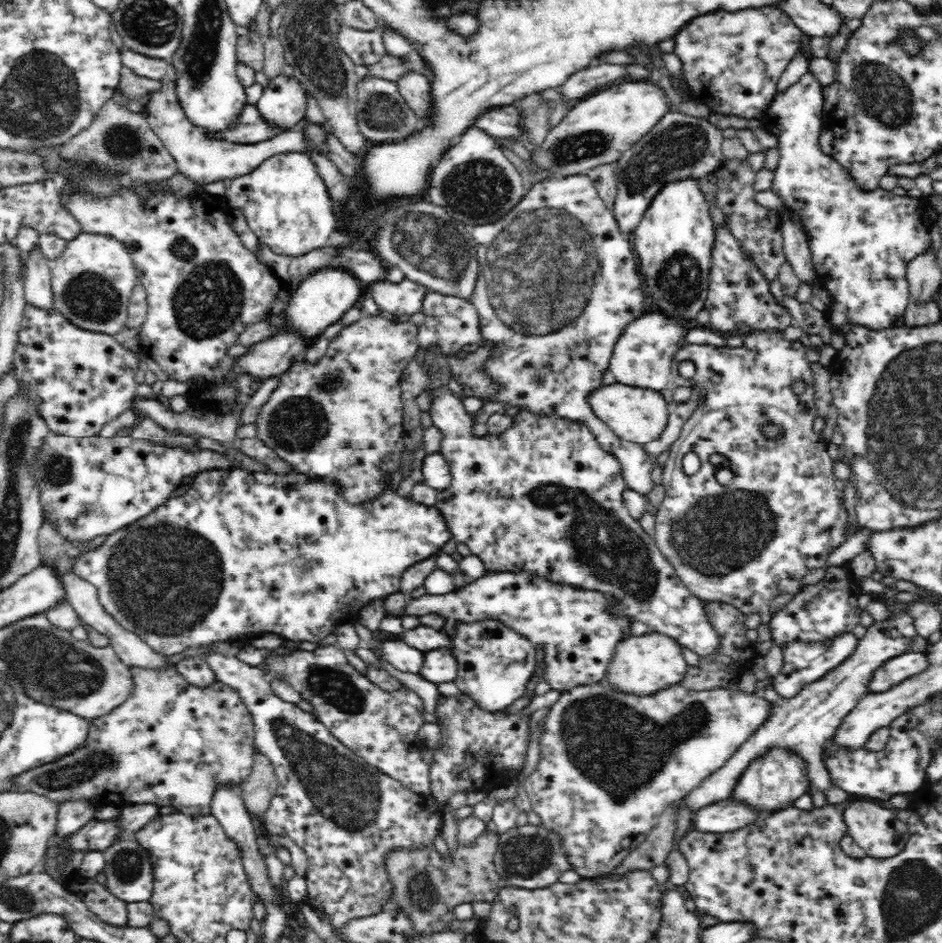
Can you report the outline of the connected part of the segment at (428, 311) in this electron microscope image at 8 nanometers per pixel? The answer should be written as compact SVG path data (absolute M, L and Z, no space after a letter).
M425 289L419 311L424 316L422 326L417 327L417 340L420 346L431 348L439 354L451 355L464 346L480 342L478 317L476 317L474 305L467 298Z

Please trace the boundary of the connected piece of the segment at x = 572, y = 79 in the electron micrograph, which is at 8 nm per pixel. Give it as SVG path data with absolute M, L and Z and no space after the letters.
M598 64L594 68L584 68L584 70L578 70L574 74L570 74L568 78L562 84L562 92L572 98L582 98L584 94L608 84L608 82L614 82L614 80L620 80L624 76L628 76L628 68L630 64Z

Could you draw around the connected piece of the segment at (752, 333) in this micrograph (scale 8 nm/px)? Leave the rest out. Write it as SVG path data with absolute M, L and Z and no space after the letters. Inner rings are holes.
M752 328L744 334L738 334L742 337L740 346L716 346L688 344L680 348L677 356L674 358L672 366L672 387L677 385L690 386L694 380L699 384L704 384L707 388L707 396L703 408L700 408L692 414L684 423L680 436L669 446L669 460L662 468L662 485L666 487L666 496L660 501L656 507L655 528L652 534L653 539L662 553L668 557L668 561L676 569L676 573L680 575L680 579L686 583L688 589L691 590L693 598L700 600L714 600L736 607L744 615L758 614L763 623L770 620L770 604L774 598L784 596L784 594L796 594L801 591L804 586L804 576L812 570L824 568L828 564L828 558L834 550L838 550L842 544L846 544L850 538L856 536L859 526L850 519L848 509L846 509L843 496L839 494L836 488L836 476L832 471L832 460L826 451L827 443L821 439L821 435L812 430L812 422L818 416L815 403L814 392L811 386L810 362L805 356L805 341L788 340L785 336L785 330L781 328ZM682 362L692 362L694 364L694 374L692 379L684 382L679 378L680 372L678 366ZM796 384L802 384L802 390L796 392ZM766 426L775 426L777 430L781 430L779 435L768 435L764 428ZM688 452L695 452L700 459L700 470L693 475L686 475L683 471L682 458ZM712 452L722 452L728 459L726 466L733 472L732 484L724 486L716 481L714 468L708 464L708 454Z

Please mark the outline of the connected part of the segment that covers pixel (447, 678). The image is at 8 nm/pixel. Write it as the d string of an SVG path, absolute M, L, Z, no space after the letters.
M439 646L426 651L424 668L422 668L420 675L436 685L454 682L459 674L458 666L459 662L454 655L454 650Z

